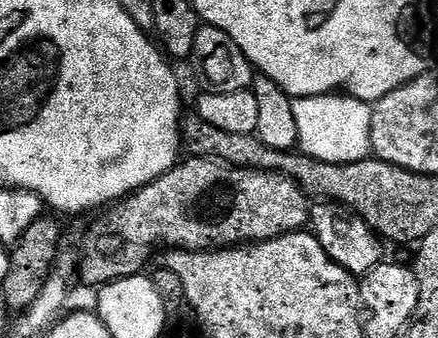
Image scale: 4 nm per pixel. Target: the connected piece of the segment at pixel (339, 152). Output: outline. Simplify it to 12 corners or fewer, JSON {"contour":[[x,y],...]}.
{"contour":[[344,94],[293,101],[304,155],[370,159],[373,109]]}

